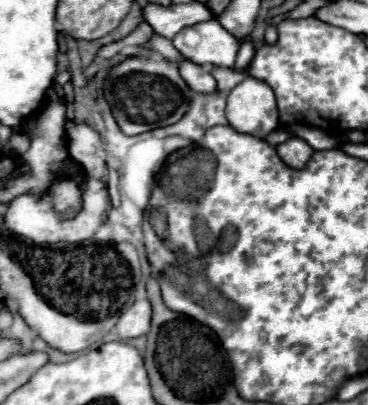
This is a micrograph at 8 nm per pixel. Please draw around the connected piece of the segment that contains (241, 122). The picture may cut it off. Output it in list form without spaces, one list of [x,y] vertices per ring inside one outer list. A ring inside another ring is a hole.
[[[246,77],[240,85],[236,85],[232,89],[232,93],[228,95],[226,117],[238,133],[248,133],[248,135],[254,135],[260,139],[264,139],[270,131],[278,129],[278,125],[280,125],[280,113],[278,113],[278,105],[274,99],[274,91],[270,89],[270,85],[266,81],[256,79],[256,77]]]

